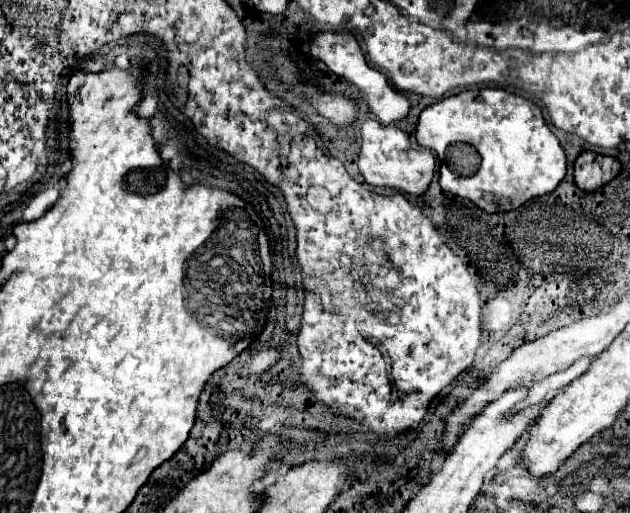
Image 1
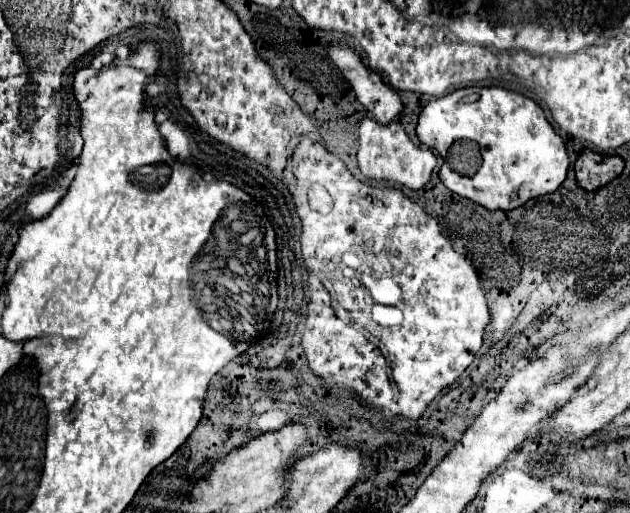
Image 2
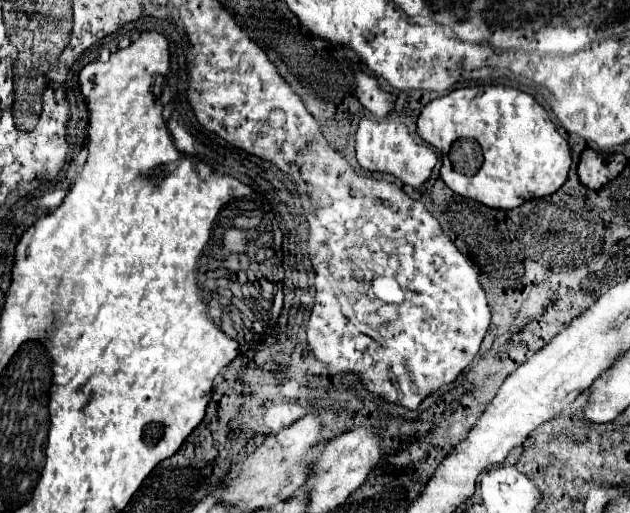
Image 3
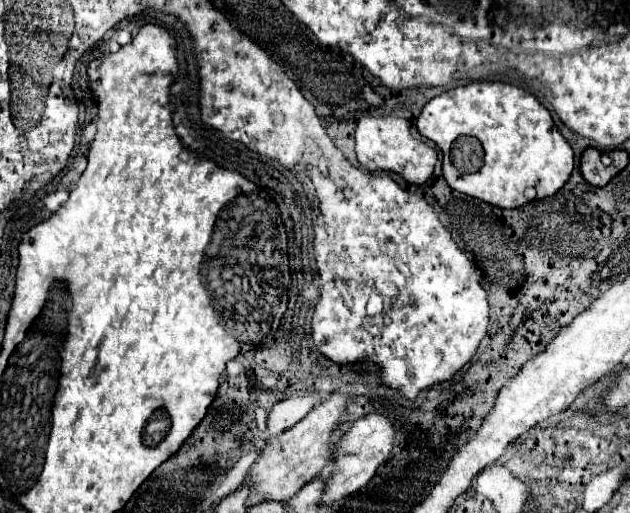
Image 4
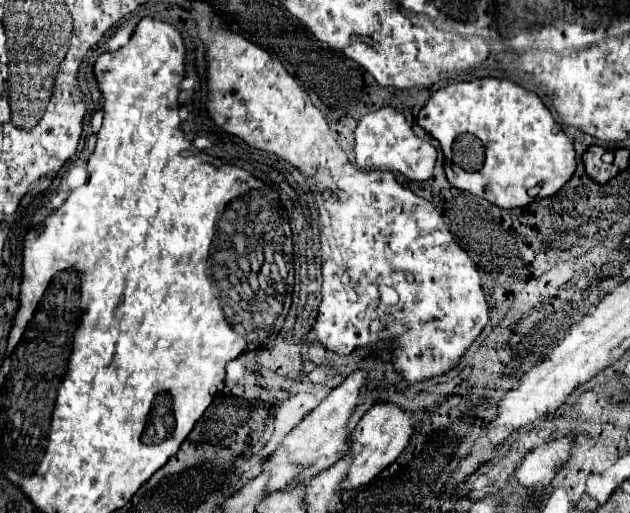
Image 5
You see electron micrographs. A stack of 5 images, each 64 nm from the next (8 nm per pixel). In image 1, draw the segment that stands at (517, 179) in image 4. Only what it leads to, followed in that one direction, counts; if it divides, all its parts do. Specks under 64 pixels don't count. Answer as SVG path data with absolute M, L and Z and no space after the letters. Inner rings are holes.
M474 88L428 106L420 114L416 140L420 146L434 150L440 158L442 170L448 170L440 172L442 190L472 200L480 210L488 214L508 212L532 198L554 192L554 188L566 174L566 154L558 138L546 126L542 110L530 100L514 96L500 88Z

